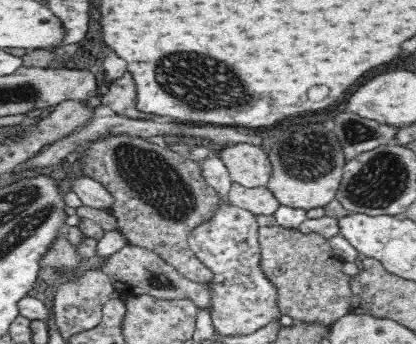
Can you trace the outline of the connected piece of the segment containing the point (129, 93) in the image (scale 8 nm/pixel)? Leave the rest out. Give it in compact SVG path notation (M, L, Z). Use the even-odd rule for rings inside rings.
M126 74L119 79L116 79L109 86L108 93L101 97L101 104L110 107L119 115L132 119L153 119L154 115L147 115L144 112L139 112L137 108L137 88L134 86L132 76Z

